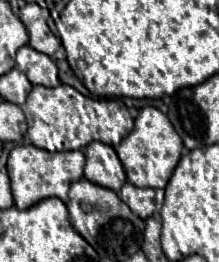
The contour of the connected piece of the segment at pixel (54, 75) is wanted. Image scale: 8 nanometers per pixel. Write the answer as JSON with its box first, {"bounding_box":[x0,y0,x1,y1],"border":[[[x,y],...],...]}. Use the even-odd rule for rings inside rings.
{"bounding_box":[16,45,60,87],"border":[[[24,45],[18,49],[16,67],[26,73],[32,85],[44,85],[44,87],[60,85],[56,63],[48,55],[32,49],[30,45]]]}

